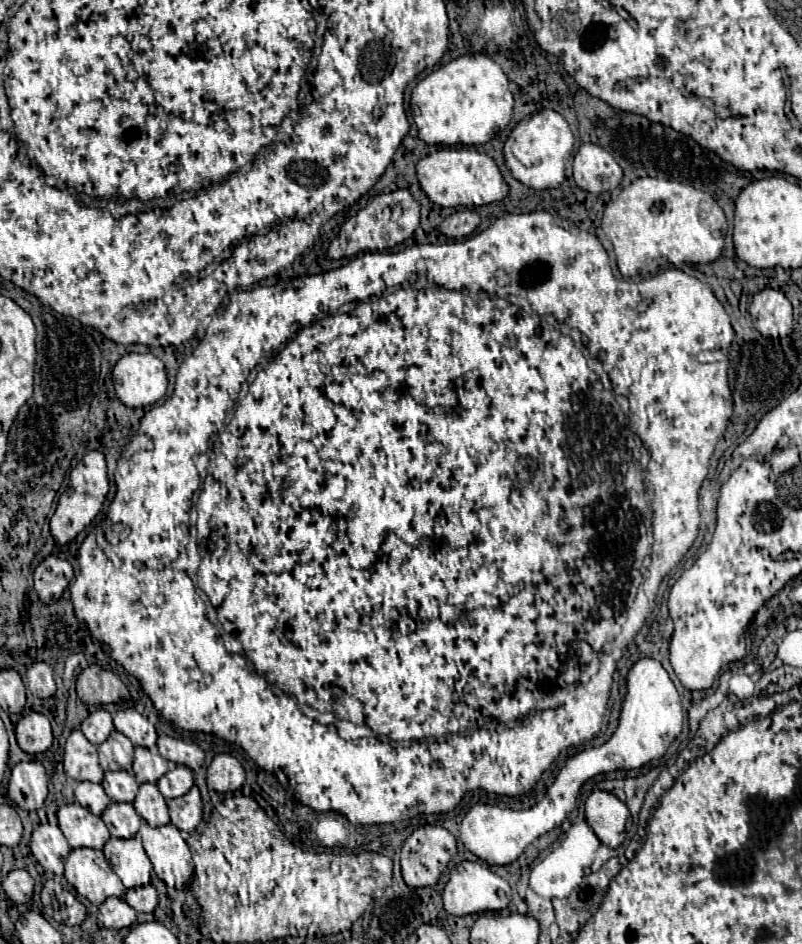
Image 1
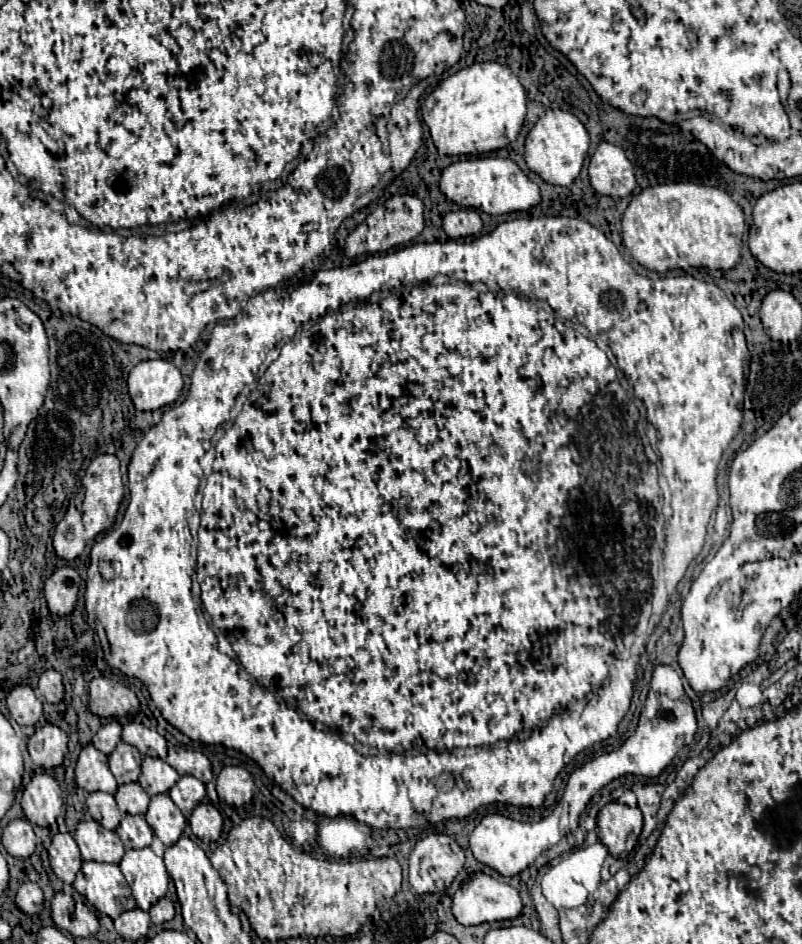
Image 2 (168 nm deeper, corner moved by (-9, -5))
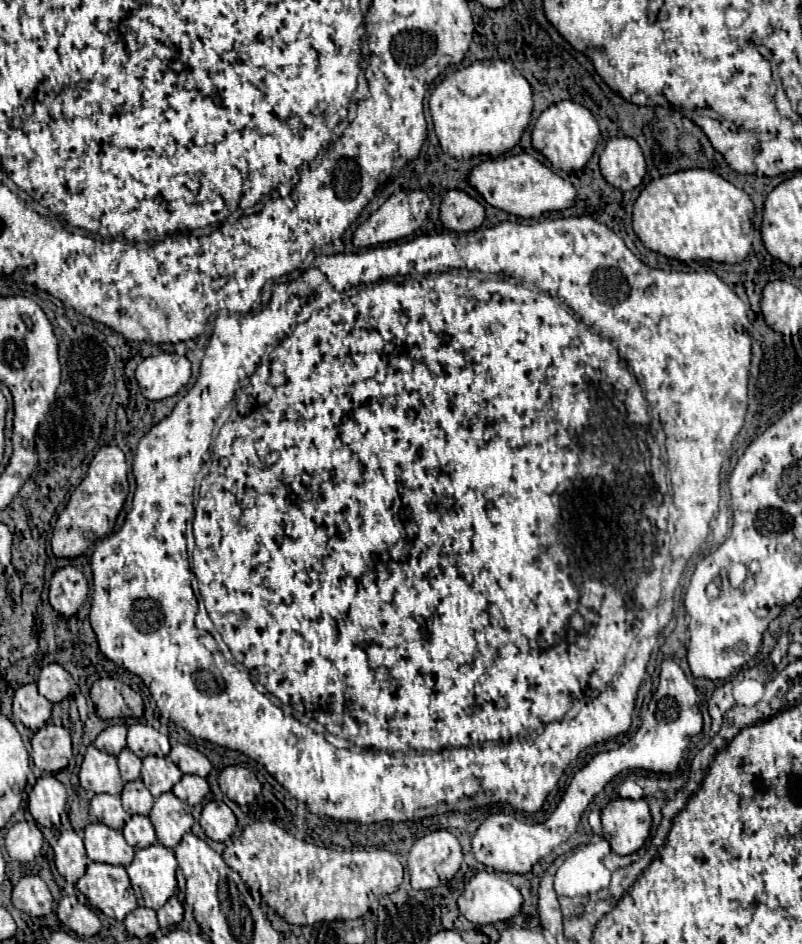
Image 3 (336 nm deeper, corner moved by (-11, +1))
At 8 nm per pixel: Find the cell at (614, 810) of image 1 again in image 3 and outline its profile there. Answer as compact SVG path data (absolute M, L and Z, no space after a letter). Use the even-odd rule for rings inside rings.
M614 798L602 810L602 832L620 856L636 852L650 836L652 816L646 800Z

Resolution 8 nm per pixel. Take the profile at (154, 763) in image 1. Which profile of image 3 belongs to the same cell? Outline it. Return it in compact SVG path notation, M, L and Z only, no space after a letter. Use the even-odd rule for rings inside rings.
M146 756L142 766L142 782L152 792L154 798L158 798L164 792L170 792L176 782L180 782L182 772L180 768L168 758L160 756Z

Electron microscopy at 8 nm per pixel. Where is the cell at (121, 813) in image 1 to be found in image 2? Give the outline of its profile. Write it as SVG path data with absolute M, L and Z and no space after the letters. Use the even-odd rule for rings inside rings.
M126 814L120 820L116 834L120 836L120 840L124 842L126 848L146 848L146 846L150 846L152 836L154 836L154 832L148 826L148 822L144 820L144 816L132 816L132 814Z

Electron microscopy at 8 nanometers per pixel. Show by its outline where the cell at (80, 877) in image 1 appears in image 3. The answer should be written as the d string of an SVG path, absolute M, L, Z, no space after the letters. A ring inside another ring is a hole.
M90 862L76 888L94 908L116 920L124 920L136 908L136 896L122 866Z

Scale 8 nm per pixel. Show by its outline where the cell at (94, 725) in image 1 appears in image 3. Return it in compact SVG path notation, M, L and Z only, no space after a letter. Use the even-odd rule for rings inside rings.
M116 724L100 732L100 736L94 740L94 746L106 754L118 756L126 748L126 726Z

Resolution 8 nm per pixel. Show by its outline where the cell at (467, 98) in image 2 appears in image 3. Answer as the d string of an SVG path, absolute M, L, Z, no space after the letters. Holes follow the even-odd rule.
M482 60L446 76L430 96L430 114L442 150L456 158L500 156L512 150L532 118L532 88L508 62Z

